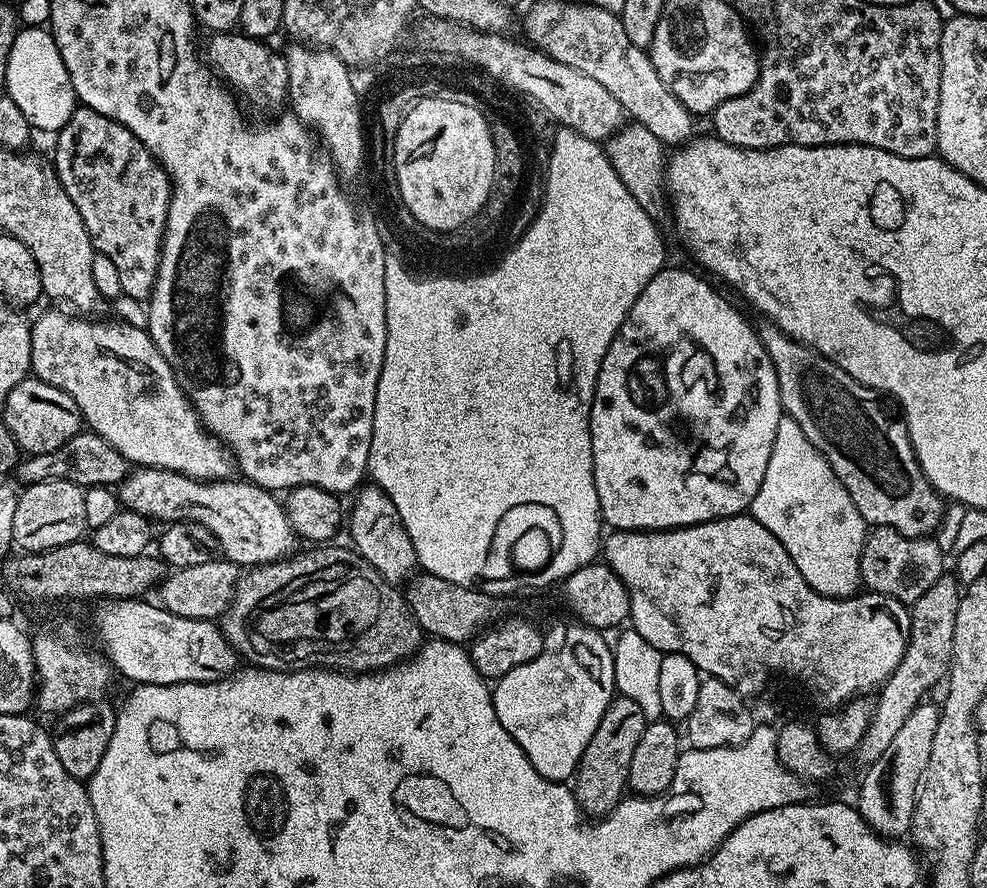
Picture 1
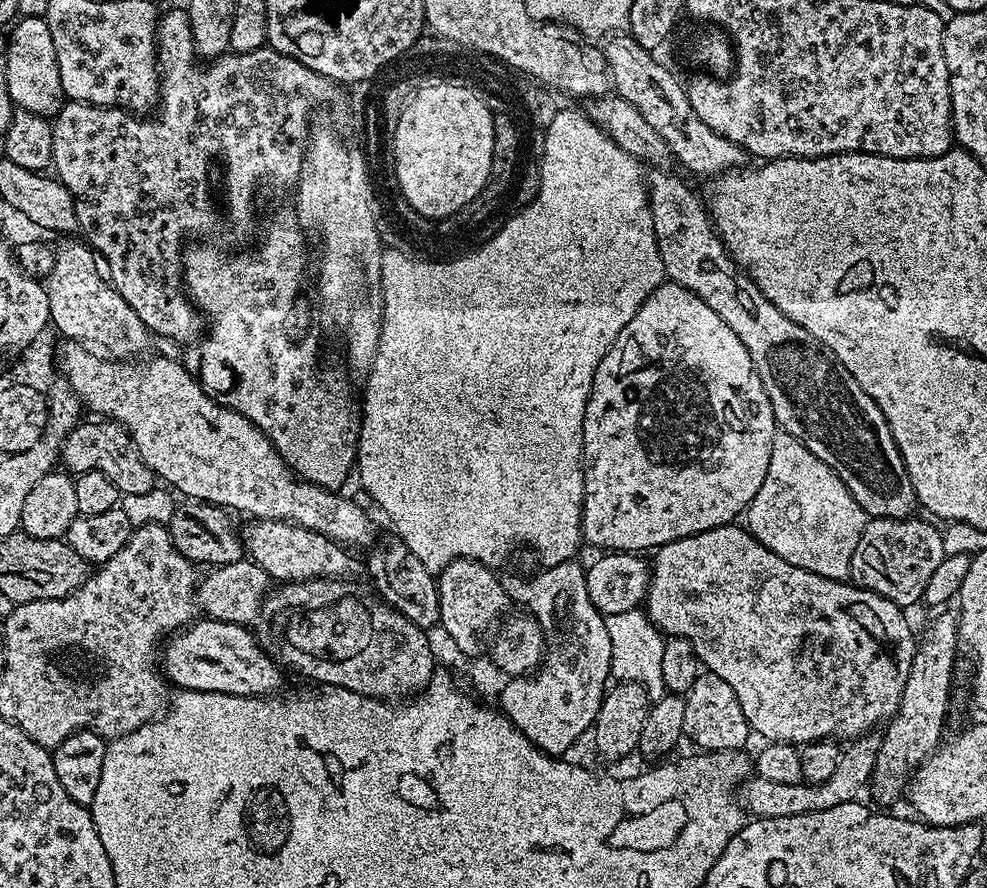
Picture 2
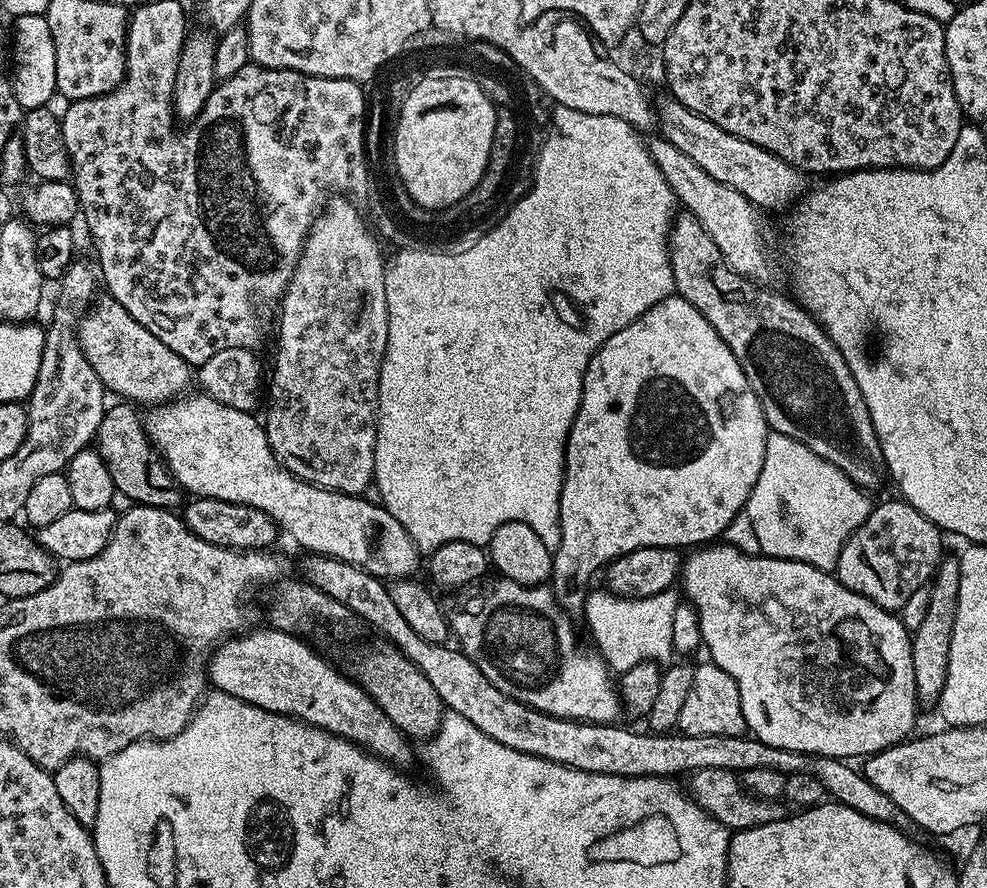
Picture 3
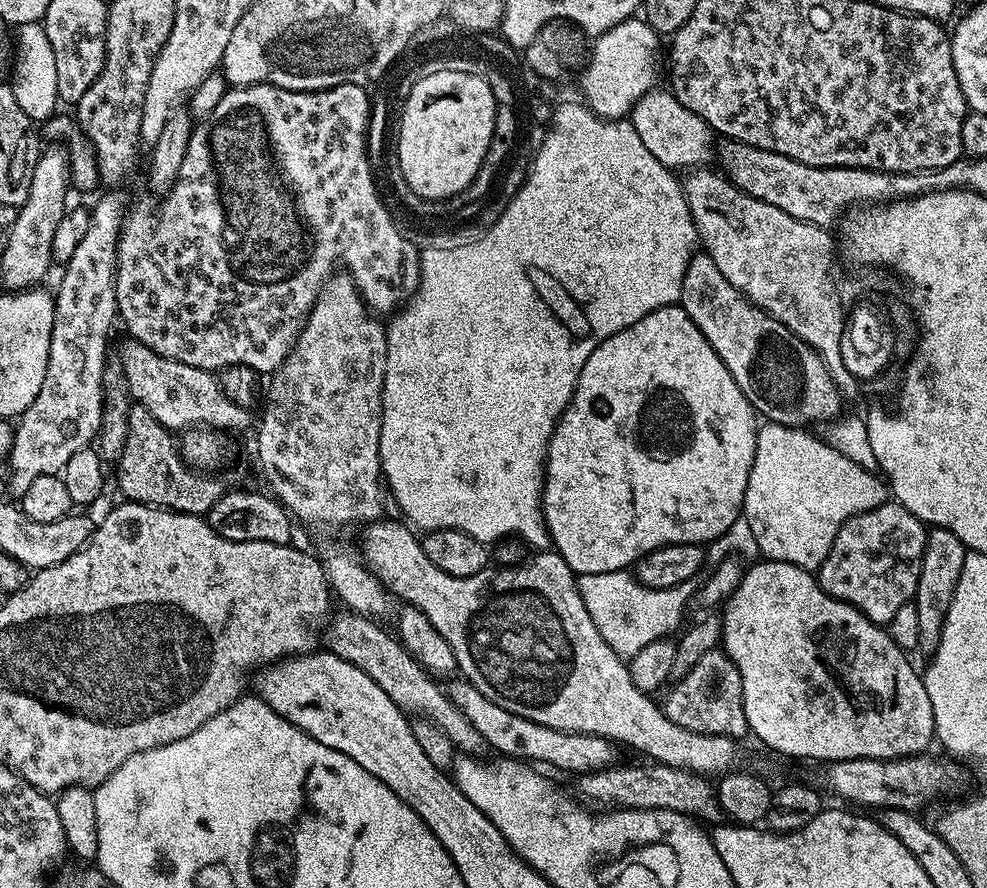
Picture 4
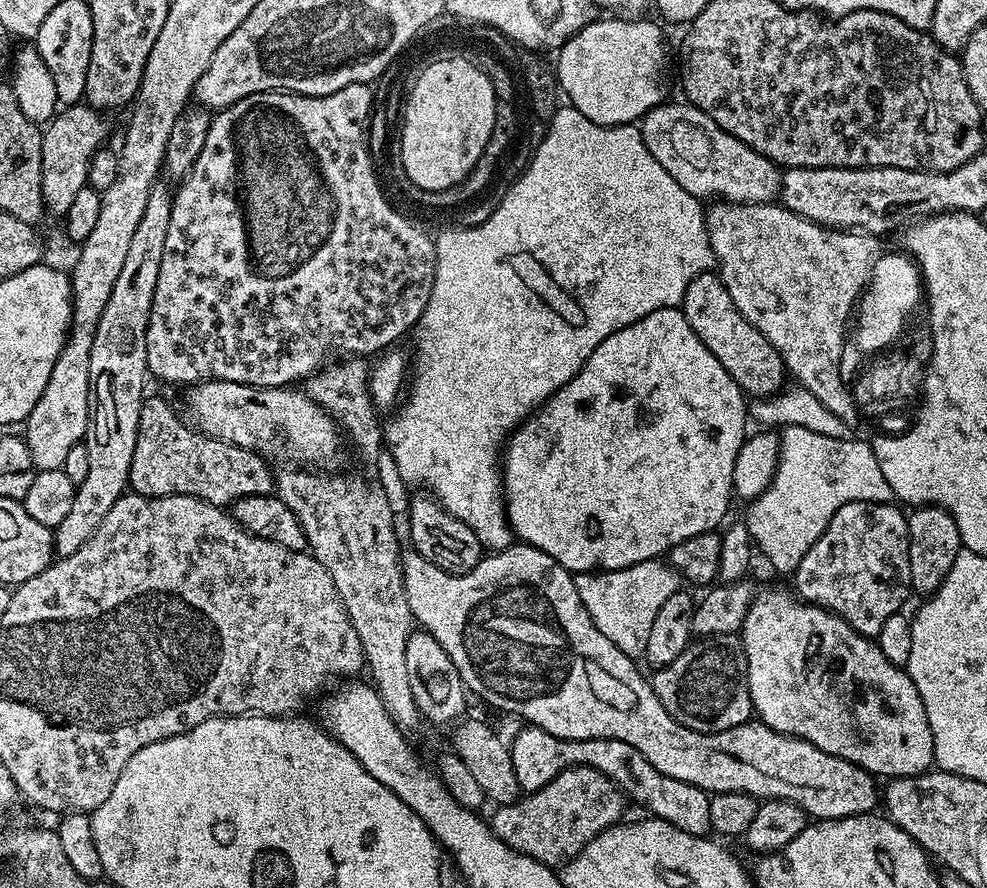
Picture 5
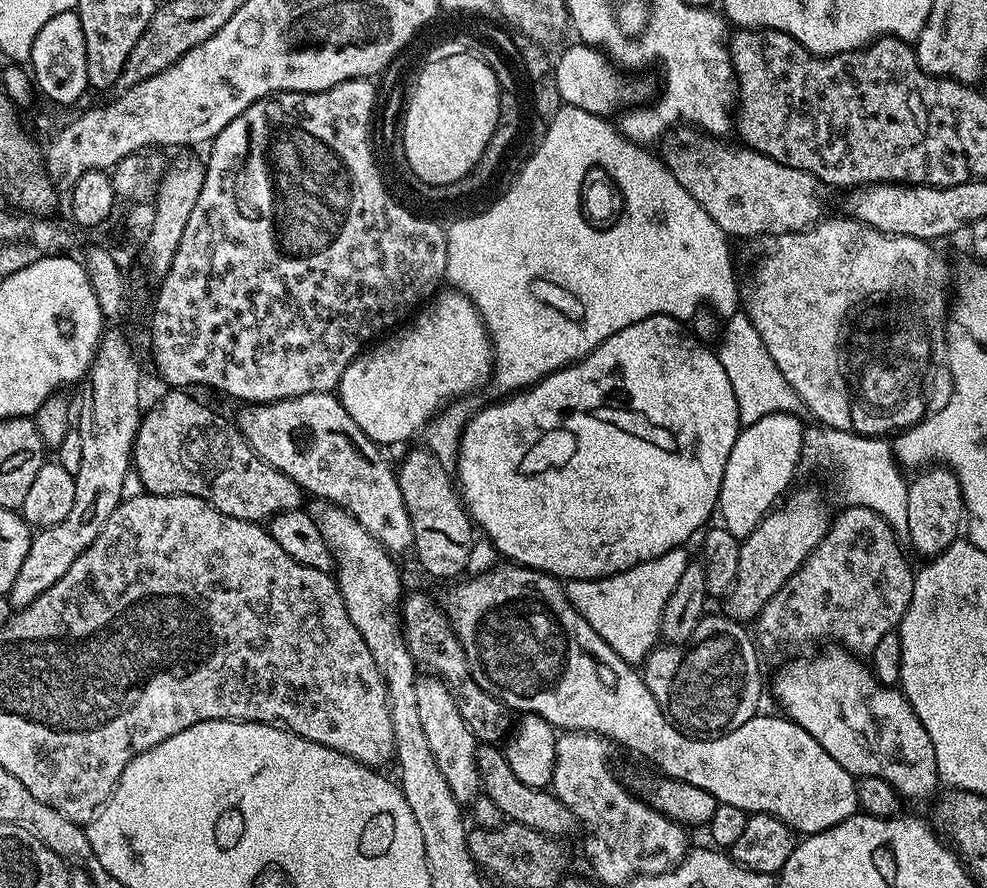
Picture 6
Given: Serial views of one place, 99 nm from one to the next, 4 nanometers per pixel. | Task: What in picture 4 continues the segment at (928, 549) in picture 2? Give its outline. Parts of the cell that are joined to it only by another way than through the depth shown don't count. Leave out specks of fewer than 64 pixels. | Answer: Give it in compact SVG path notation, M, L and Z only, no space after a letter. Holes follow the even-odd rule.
M889 502L874 510L866 510L850 518L838 530L834 538L834 546L830 546L830 552L826 554L826 558L820 563L818 569L818 579L822 590L854 606L866 618L870 618L870 622L888 626L894 614L902 606L914 600L918 586L918 574L922 566L922 554L927 541L928 528L926 525L902 505Z

